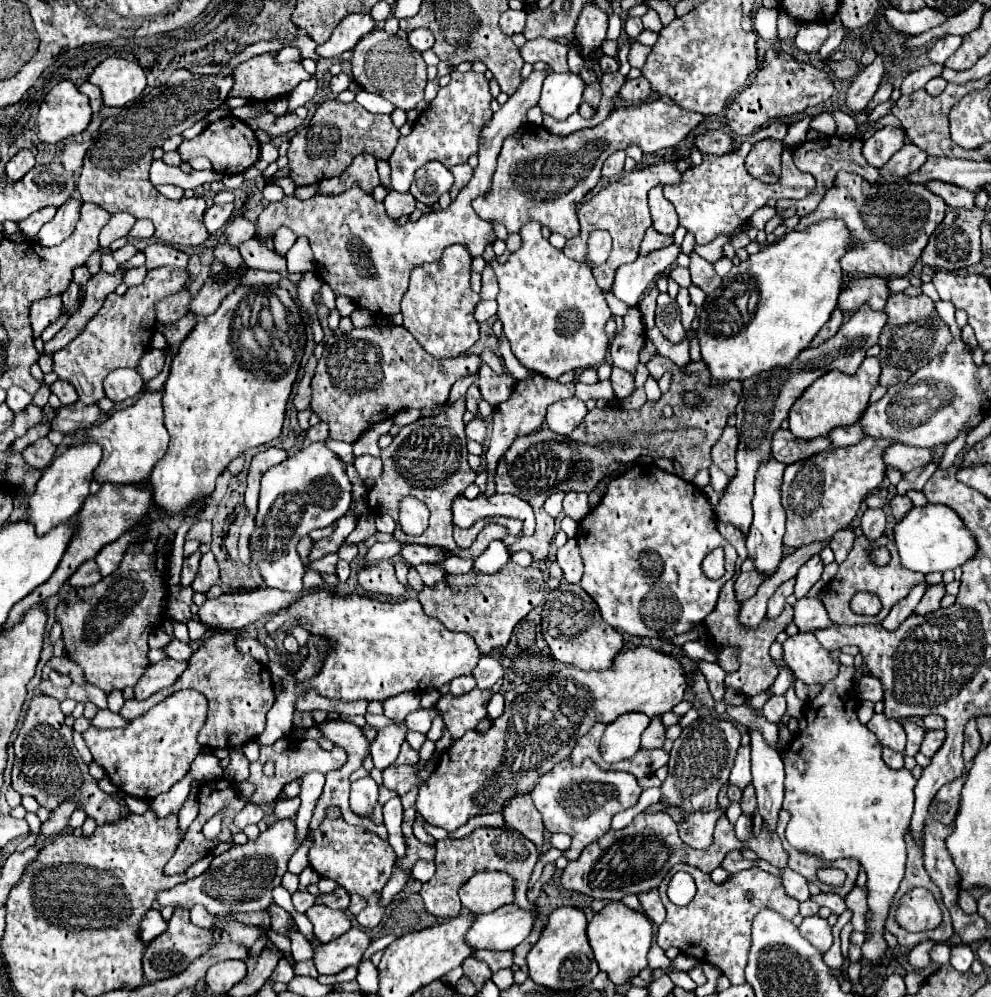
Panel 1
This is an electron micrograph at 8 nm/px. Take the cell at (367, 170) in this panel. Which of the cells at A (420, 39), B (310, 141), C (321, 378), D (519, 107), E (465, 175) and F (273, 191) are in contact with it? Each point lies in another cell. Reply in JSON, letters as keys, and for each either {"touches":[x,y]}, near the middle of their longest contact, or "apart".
{"A":"apart","B":{"touches":[349,165]},"C":"apart","D":{"touches":[345,191]},"E":"apart","F":"apart"}

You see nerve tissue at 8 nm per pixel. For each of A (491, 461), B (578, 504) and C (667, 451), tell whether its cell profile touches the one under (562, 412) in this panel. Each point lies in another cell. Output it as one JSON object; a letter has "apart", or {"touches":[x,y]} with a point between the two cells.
{"A":{"touches":[553,403]},"B":"apart","C":{"touches":[567,433]}}

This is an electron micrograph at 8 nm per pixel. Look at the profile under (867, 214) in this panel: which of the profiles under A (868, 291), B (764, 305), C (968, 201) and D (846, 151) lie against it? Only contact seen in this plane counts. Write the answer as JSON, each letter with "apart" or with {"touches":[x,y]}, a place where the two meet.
{"A":{"touches":[870,275]},"B":{"touches":[847,230]},"C":{"touches":[936,195]},"D":{"touches":[834,182]}}

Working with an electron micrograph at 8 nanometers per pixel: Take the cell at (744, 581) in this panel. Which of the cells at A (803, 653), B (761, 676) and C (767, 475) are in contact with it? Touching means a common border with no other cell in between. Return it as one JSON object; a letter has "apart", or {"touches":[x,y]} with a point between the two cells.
{"A":"apart","B":{"touches":[735,593]},"C":{"touches":[755,569]}}

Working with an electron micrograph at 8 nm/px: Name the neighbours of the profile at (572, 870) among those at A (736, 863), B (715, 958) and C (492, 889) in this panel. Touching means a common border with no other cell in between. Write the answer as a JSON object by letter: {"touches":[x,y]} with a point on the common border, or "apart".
{"A":{"touches":[726,854]},"B":{"touches":[683,863]},"C":"apart"}

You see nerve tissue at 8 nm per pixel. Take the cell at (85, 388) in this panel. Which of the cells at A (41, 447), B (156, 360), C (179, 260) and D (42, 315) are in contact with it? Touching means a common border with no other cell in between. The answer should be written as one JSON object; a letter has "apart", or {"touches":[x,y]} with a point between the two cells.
{"A":"apart","B":{"touches":[141,357]},"C":{"touches":[168,266]},"D":"apart"}

